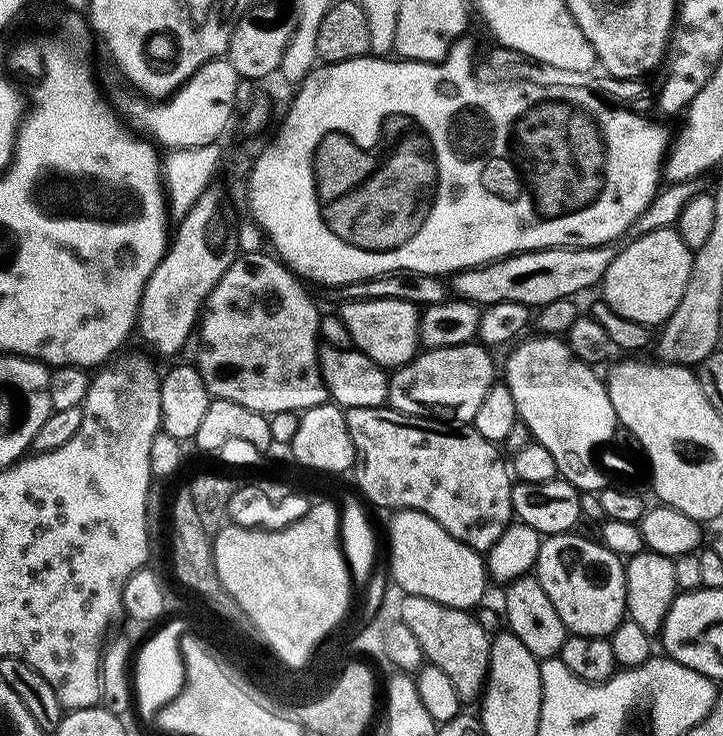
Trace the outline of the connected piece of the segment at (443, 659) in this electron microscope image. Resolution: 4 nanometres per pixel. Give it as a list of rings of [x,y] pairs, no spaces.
[[[404,596],[401,601],[399,619],[410,626],[414,638],[418,638],[425,661],[450,678],[462,701],[479,701],[488,682],[493,637],[488,636],[487,630],[472,617],[475,615],[471,611],[463,612],[417,596]]]

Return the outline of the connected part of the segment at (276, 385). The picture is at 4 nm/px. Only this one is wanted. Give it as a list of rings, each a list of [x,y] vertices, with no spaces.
[[[252,252],[249,256],[241,255],[230,266],[230,270],[226,270],[226,274],[218,282],[216,289],[212,291],[212,297],[208,299],[206,311],[202,316],[202,327],[198,332],[198,340],[200,336],[200,361],[198,361],[198,367],[202,378],[206,382],[208,392],[213,398],[225,400],[226,402],[238,402],[238,406],[246,406],[246,410],[260,412],[269,418],[283,412],[303,414],[309,412],[311,408],[317,408],[329,403],[328,387],[324,384],[324,379],[320,373],[320,349],[322,347],[320,321],[322,312],[316,309],[316,304],[312,301],[311,294],[304,287],[306,287],[305,281],[297,276],[287,264],[281,262],[275,255],[269,254],[267,256],[264,252]]]

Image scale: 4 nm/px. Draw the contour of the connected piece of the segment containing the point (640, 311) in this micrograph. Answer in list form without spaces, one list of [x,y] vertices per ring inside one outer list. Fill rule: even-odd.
[[[663,228],[654,234],[635,237],[631,242],[625,252],[617,255],[614,266],[610,266],[602,285],[602,300],[630,322],[663,326],[686,294],[694,253],[675,228]]]

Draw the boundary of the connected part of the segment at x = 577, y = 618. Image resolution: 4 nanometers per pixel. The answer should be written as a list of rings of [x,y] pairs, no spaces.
[[[579,534],[547,537],[541,543],[534,576],[554,604],[569,633],[586,638],[610,638],[628,616],[625,561],[603,543]]]

